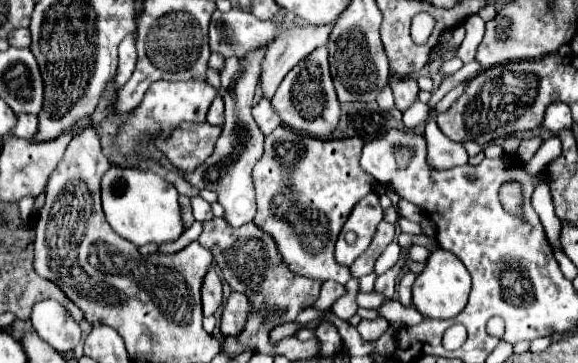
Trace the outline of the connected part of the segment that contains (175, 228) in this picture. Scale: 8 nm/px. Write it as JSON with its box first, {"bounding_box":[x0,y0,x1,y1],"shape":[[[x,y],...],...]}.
{"bounding_box":[100,165,184,245],"shape":[[[112,165],[100,183],[102,189],[102,209],[112,225],[112,229],[132,241],[134,245],[146,245],[146,243],[166,243],[174,241],[182,235],[184,225],[180,217],[180,207],[178,207],[178,191],[174,185],[166,183],[160,175],[144,169],[124,169],[118,165]]]}

